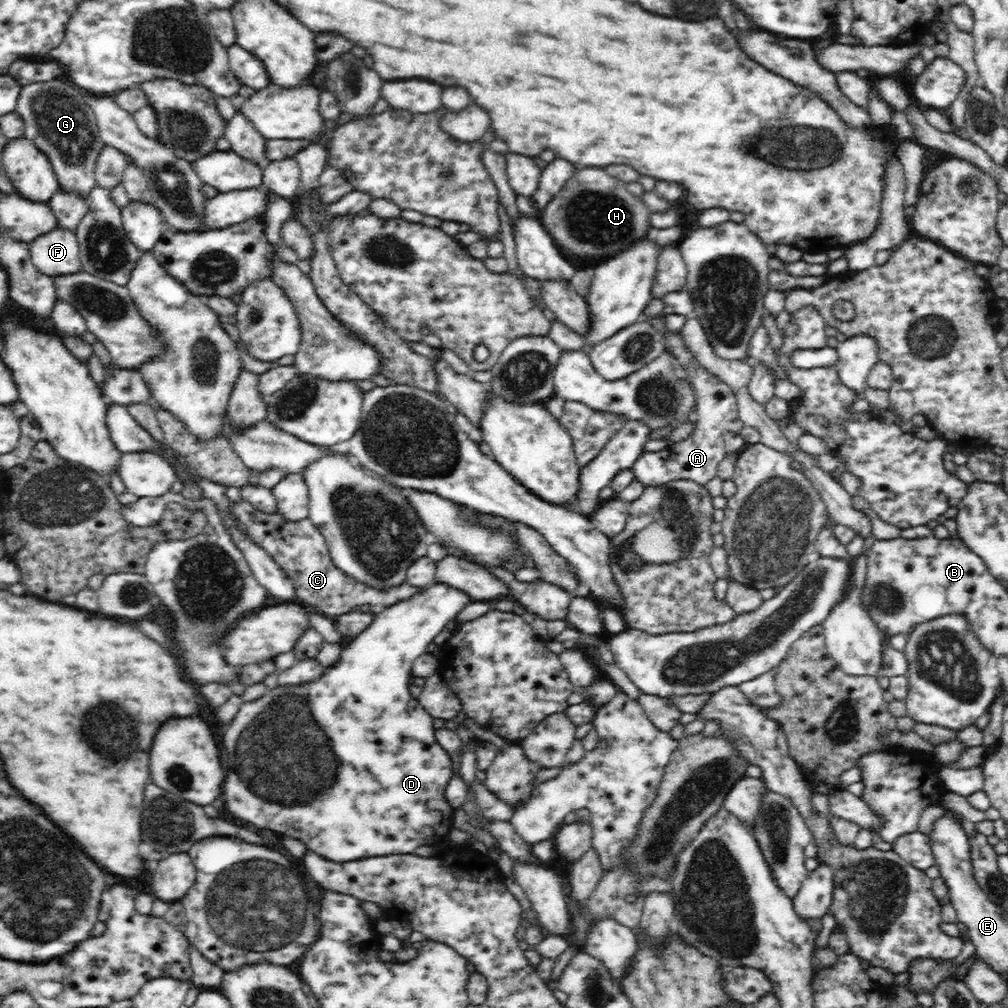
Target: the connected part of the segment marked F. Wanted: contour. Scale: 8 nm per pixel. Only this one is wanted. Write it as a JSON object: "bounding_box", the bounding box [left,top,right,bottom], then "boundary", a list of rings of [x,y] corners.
{"bounding_box":[29,227,81,275],"boundary":[[[57,227],[29,243],[33,265],[42,274],[67,275],[81,271],[81,257],[75,231]]]}

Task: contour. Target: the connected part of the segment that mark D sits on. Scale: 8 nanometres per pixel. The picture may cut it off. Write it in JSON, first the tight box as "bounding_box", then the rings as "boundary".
{"bounding_box":[222,582,473,864],"boundary":[[[436,582],[433,585],[429,585],[423,588],[422,592],[414,594],[409,599],[394,603],[392,606],[383,607],[381,612],[375,614],[370,626],[356,635],[356,638],[350,644],[346,644],[346,648],[339,652],[340,656],[335,660],[335,663],[324,668],[310,682],[298,684],[298,686],[282,686],[279,684],[275,689],[268,689],[266,696],[262,696],[260,700],[242,704],[238,712],[236,712],[236,718],[232,720],[232,724],[224,732],[224,748],[226,748],[228,756],[236,760],[236,764],[231,764],[232,772],[228,772],[229,778],[225,780],[224,786],[226,788],[222,792],[224,800],[226,800],[226,810],[230,810],[234,816],[238,816],[238,818],[242,818],[242,820],[246,820],[250,824],[256,824],[258,828],[268,828],[274,833],[296,838],[296,840],[304,843],[308,850],[314,851],[326,860],[343,864],[366,857],[412,854],[418,846],[436,847],[441,844],[452,827],[452,814],[456,810],[450,806],[448,799],[444,796],[444,788],[446,788],[446,784],[450,782],[453,776],[452,761],[448,758],[448,754],[436,744],[436,738],[434,738],[435,728],[432,728],[432,716],[426,716],[426,709],[418,702],[418,699],[410,696],[410,681],[412,680],[410,676],[412,676],[414,660],[420,654],[426,652],[428,645],[432,644],[434,638],[446,628],[446,624],[454,621],[456,616],[458,616],[458,612],[471,602],[473,602],[472,599],[464,591],[446,583]]]}

